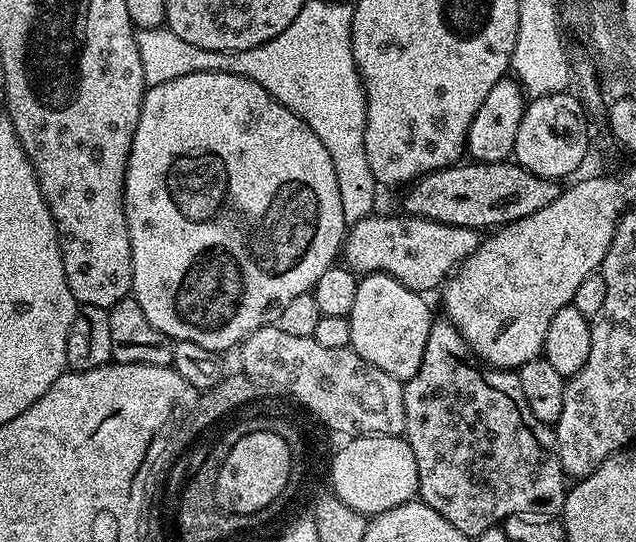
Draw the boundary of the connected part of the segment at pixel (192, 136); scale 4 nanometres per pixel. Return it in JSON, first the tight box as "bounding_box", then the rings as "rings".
{"bounding_box":[124,72,348,352],"rings":[[[196,72],[192,76],[176,76],[168,84],[156,84],[147,89],[142,98],[140,120],[132,136],[132,148],[126,165],[124,196],[126,223],[132,248],[132,276],[134,288],[132,297],[140,304],[148,324],[164,332],[174,342],[191,342],[215,352],[233,351],[252,332],[262,326],[277,323],[280,312],[295,296],[313,291],[316,280],[323,272],[335,265],[337,256],[344,246],[348,224],[344,220],[344,208],[340,208],[340,184],[336,184],[336,168],[328,148],[284,104],[280,104],[260,84],[239,74],[224,72]]]}

